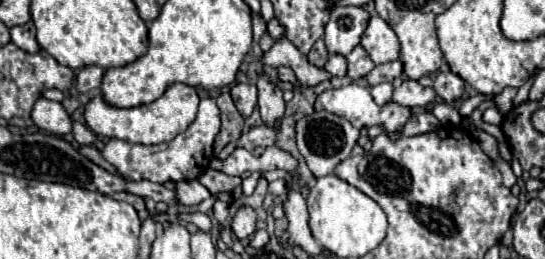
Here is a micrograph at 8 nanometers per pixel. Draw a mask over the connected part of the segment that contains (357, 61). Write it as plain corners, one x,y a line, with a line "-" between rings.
357,46
349,56
347,56
347,76
351,80
361,80
365,78
371,70
375,68
373,60
369,60
369,54
365,52
365,48

